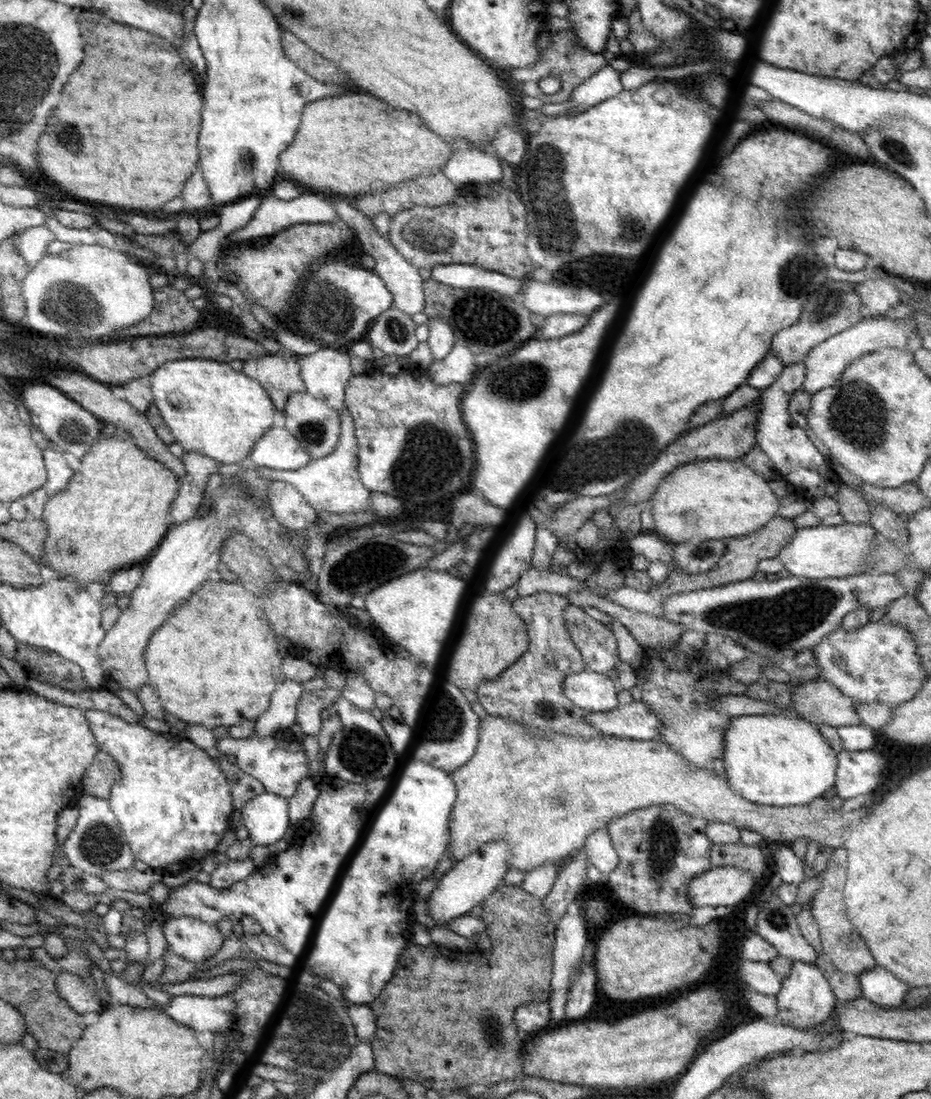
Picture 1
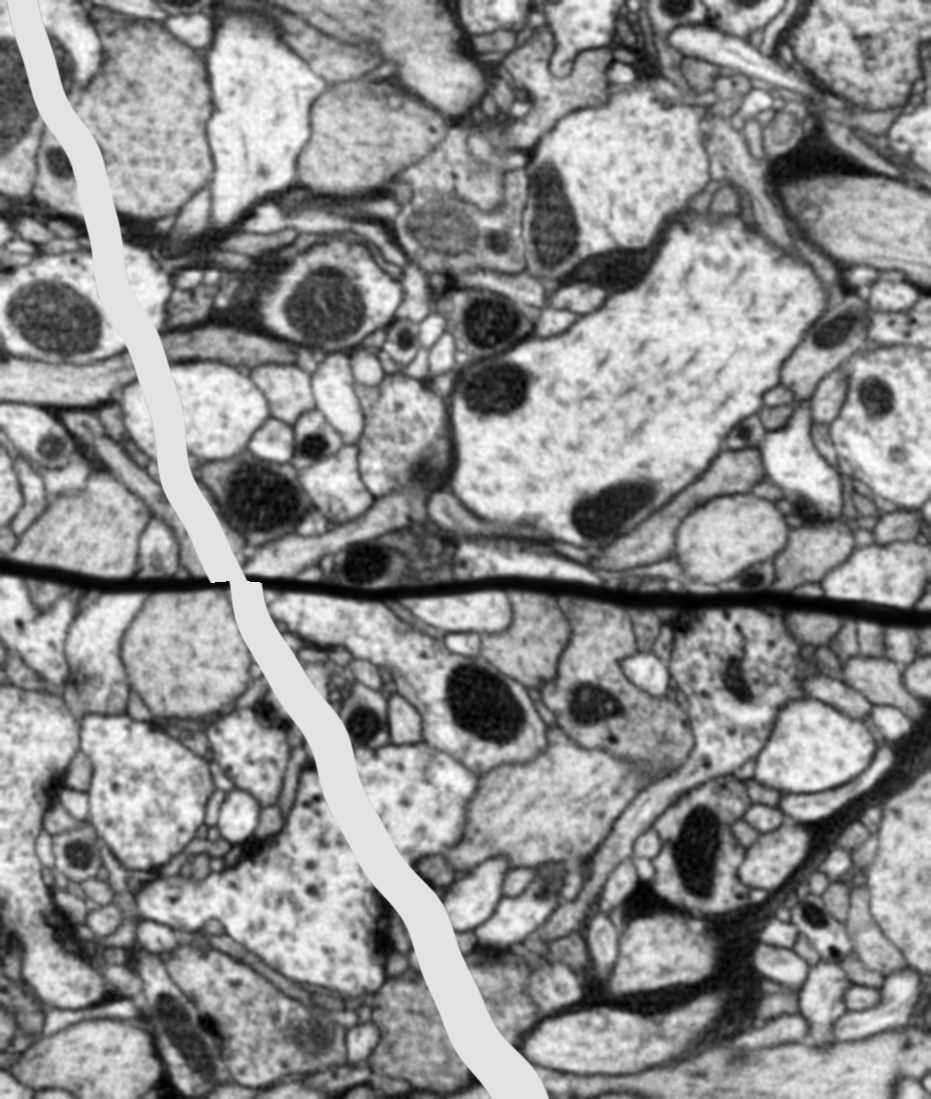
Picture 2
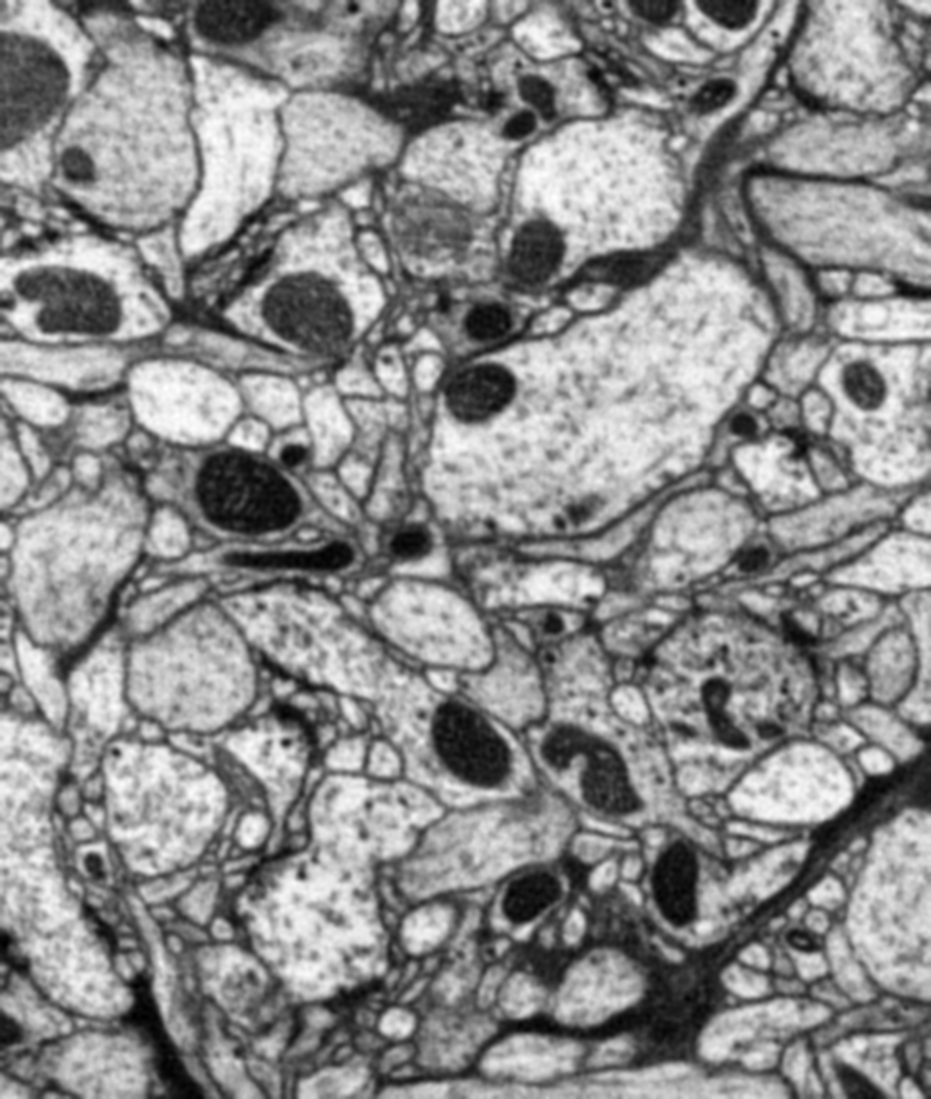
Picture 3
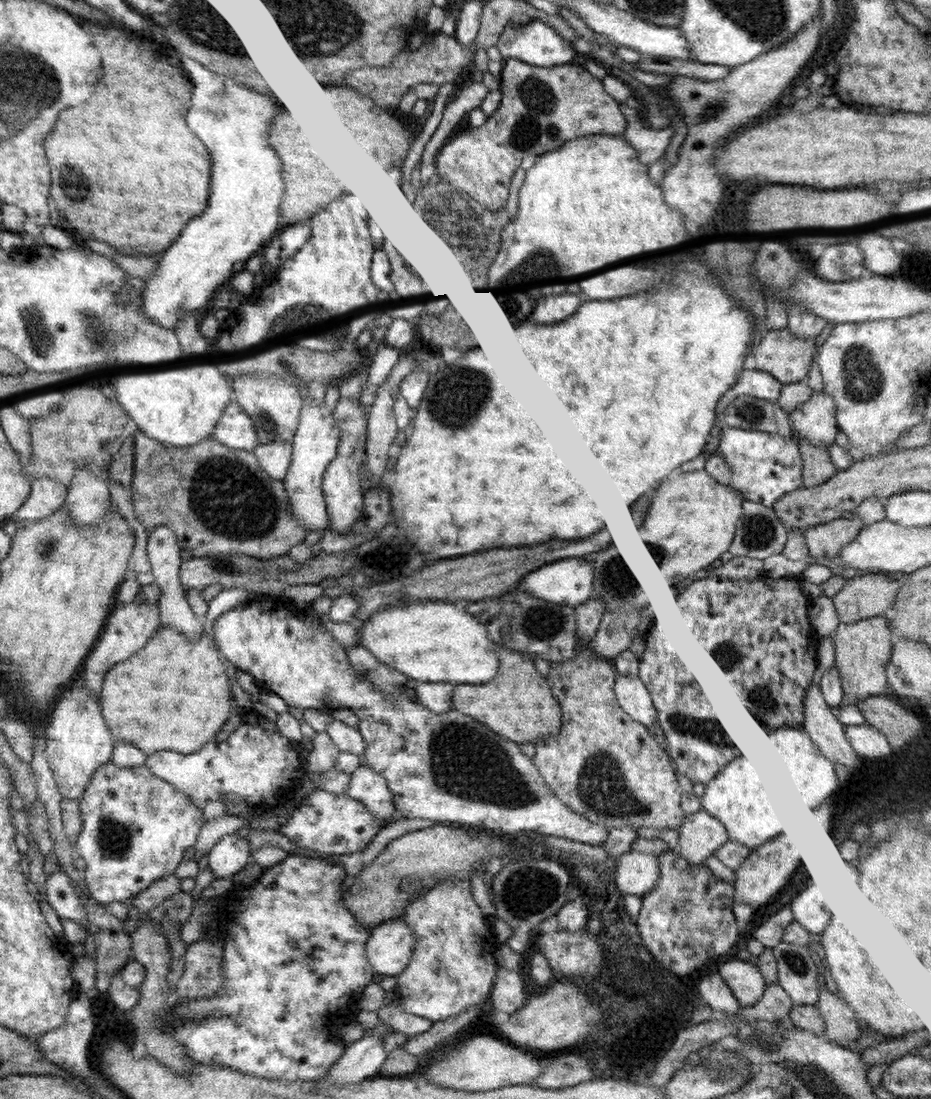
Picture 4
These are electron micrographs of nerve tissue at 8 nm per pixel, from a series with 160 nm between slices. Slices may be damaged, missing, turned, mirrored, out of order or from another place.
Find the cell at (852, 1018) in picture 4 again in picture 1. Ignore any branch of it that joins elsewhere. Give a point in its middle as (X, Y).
(847, 949)

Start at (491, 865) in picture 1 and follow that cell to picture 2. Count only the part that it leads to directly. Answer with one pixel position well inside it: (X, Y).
(472, 902)

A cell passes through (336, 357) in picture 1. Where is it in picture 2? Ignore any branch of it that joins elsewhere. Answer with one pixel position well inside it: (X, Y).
(334, 381)

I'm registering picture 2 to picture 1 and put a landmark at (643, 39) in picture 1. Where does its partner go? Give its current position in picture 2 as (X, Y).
(644, 25)

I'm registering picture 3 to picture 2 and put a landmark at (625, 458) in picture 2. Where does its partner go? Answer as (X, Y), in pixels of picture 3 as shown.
(616, 443)

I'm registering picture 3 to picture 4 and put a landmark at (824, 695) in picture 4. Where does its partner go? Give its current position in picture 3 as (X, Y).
(842, 722)

